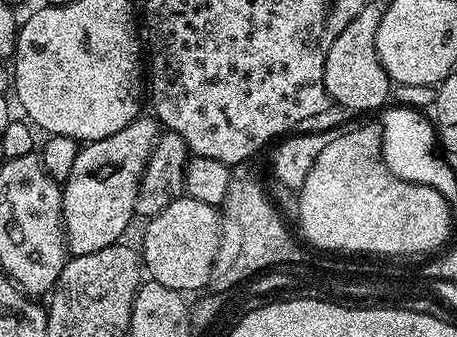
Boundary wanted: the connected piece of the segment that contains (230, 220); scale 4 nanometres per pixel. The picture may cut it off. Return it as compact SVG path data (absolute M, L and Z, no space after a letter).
M245 172L231 173L229 192L220 206L221 238L209 285L215 293L225 293L250 276L284 263L299 264L305 249L291 248L289 225L279 212L269 193L264 192L258 178Z

